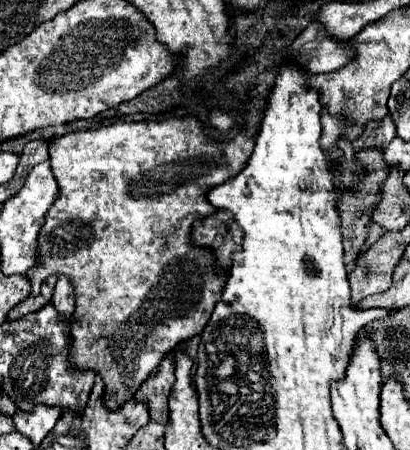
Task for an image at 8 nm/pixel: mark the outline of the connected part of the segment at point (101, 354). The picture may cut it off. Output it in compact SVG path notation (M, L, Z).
M255 98L253 102L249 102L245 108L247 130L239 132L235 138L231 138L231 142L207 142L207 136L203 134L203 128L195 118L167 118L163 122L117 122L113 126L103 126L97 130L67 132L63 136L53 136L49 140L49 164L51 164L51 172L59 184L59 198L53 202L53 206L45 214L45 224L39 230L37 266L29 268L25 272L25 276L31 282L31 296L39 294L41 284L49 276L63 274L71 280L73 290L75 290L75 312L71 316L69 362L77 370L93 370L93 372L101 374L103 384L105 384L103 404L107 410L117 410L117 406L123 406L129 398L133 398L135 392L139 390L139 386L151 376L151 372L161 364L161 360L173 348L177 348L179 342L185 342L185 340L191 340L193 336L199 336L203 332L203 328L207 326L215 304L221 300L221 294L225 288L225 274L217 274L213 270L215 258L213 258L211 250L191 244L191 224L197 218L205 218L215 212L215 208L209 206L207 190L237 176L243 170L243 166L247 164L247 160L253 152L253 146L255 146L253 136L255 136L259 122L263 118L263 110L265 110L263 98Z

